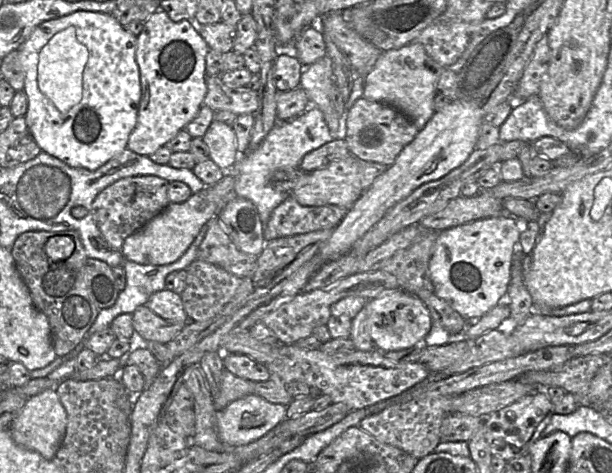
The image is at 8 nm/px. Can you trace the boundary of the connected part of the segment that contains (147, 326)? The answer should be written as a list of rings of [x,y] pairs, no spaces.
[[[146,305],[138,306],[132,318],[135,339],[139,342],[158,341],[167,344],[187,324],[163,319]]]

